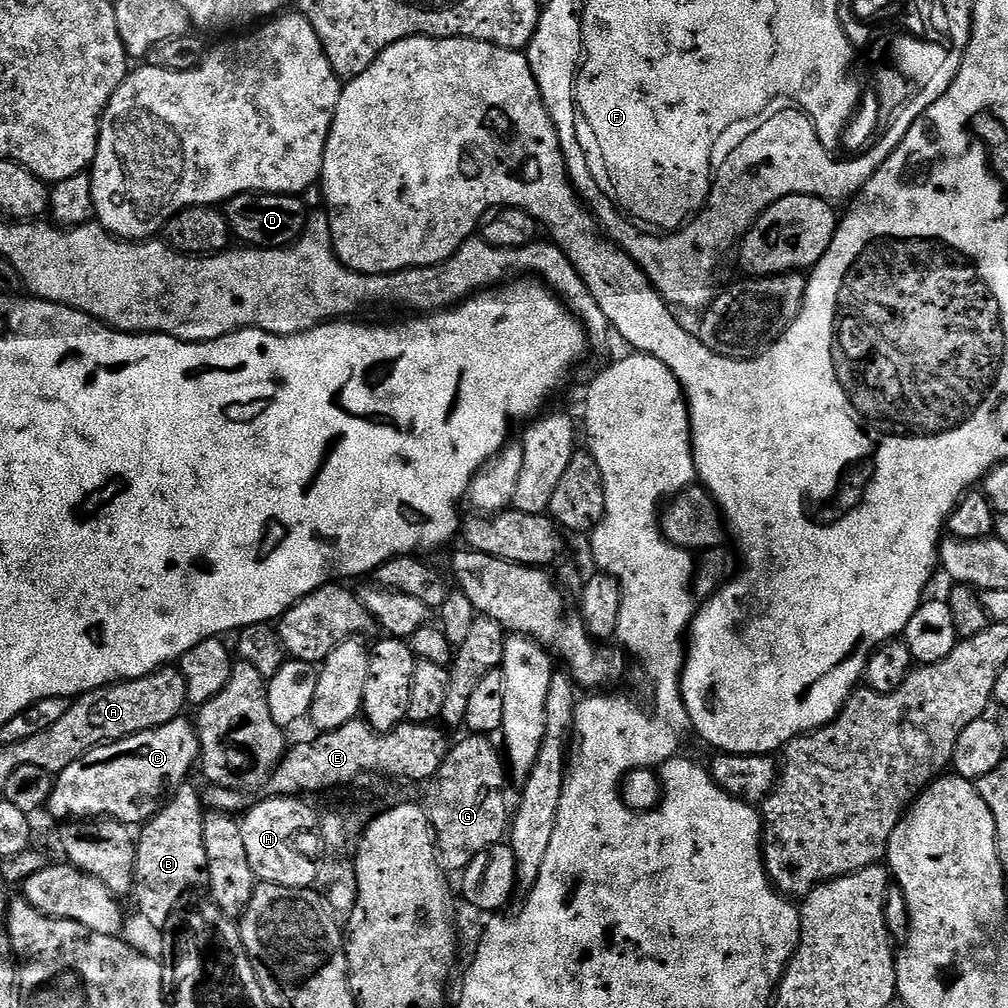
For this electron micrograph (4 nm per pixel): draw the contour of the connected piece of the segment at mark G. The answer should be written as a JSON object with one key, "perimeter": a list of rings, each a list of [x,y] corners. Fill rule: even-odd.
{"perimeter":[[[468,734],[465,740],[451,745],[438,774],[428,788],[426,811],[432,830],[436,833],[436,847],[445,873],[463,873],[478,854],[501,843],[510,831],[510,804],[504,797],[506,760],[501,749],[491,744],[484,734]]]}

